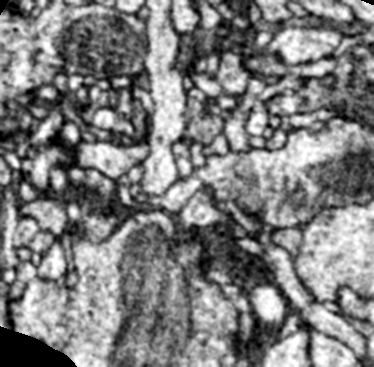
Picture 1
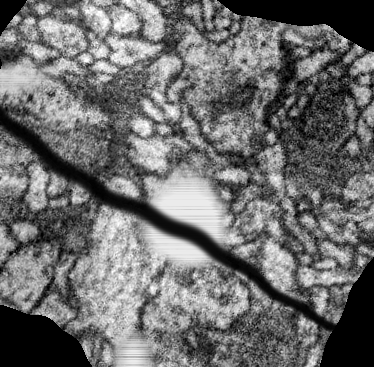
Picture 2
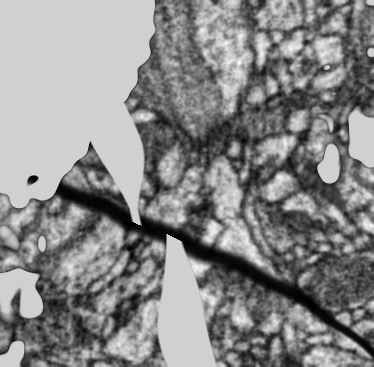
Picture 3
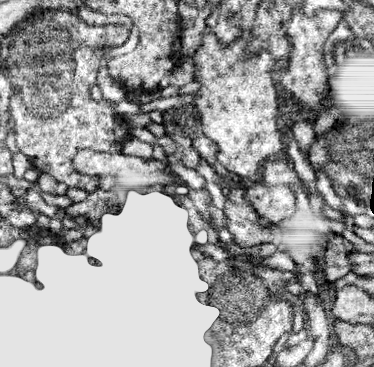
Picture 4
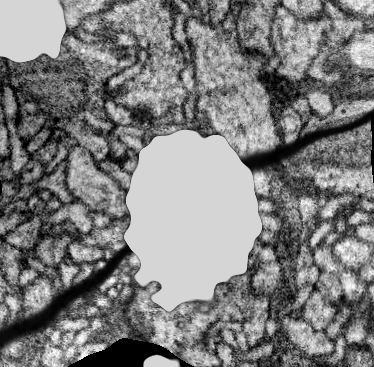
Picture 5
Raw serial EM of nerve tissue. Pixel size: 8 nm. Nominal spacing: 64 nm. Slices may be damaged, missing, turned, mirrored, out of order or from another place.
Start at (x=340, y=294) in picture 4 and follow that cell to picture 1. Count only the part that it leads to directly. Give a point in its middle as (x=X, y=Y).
(x=26, y=228)

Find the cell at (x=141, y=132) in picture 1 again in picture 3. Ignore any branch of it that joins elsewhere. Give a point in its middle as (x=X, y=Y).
(x=279, y=238)

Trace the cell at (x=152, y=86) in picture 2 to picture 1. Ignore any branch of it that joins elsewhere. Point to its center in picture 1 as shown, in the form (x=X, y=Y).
(x=57, y=174)

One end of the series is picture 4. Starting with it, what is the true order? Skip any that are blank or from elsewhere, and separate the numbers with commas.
4, 5, 2, 3, 1

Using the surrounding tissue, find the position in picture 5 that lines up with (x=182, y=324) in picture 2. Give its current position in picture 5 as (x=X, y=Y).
(x=143, y=62)

